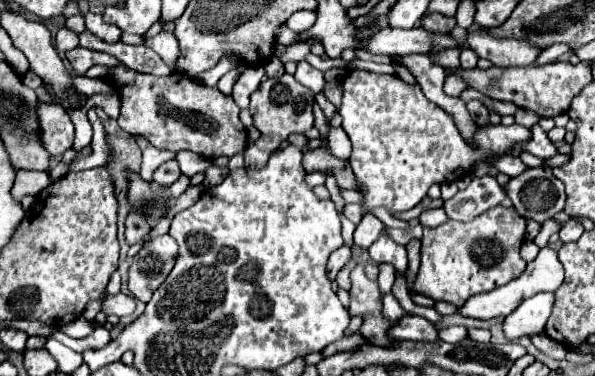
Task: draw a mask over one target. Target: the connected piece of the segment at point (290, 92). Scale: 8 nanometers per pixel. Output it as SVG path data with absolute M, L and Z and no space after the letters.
M285 73L277 79L265 79L259 89L251 95L251 115L255 119L255 127L261 131L261 139L257 139L251 147L244 151L244 167L247 169L263 169L271 153L285 141L291 133L305 133L313 127L313 99L315 93L301 85L293 75Z

